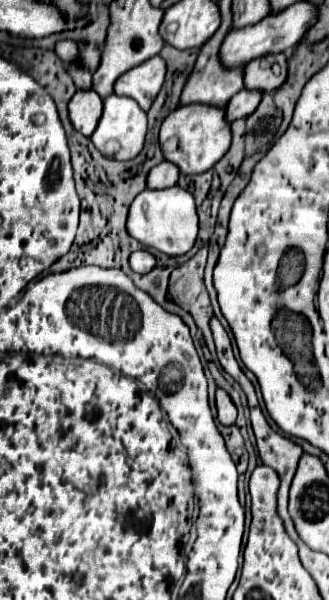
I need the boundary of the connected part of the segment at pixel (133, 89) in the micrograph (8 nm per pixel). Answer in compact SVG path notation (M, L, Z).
M155 55L149 61L129 69L115 81L115 95L131 97L143 111L149 111L165 79L165 61Z

